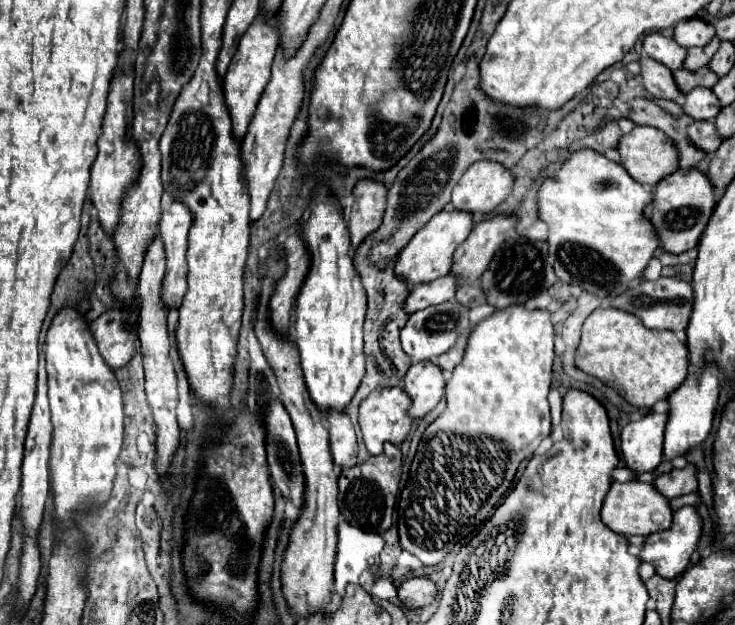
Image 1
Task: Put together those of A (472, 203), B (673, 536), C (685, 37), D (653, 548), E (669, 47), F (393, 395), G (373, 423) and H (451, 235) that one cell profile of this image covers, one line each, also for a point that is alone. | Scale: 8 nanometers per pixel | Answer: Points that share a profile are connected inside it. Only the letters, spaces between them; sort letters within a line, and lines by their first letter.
A
B D
C
E
F G
H

